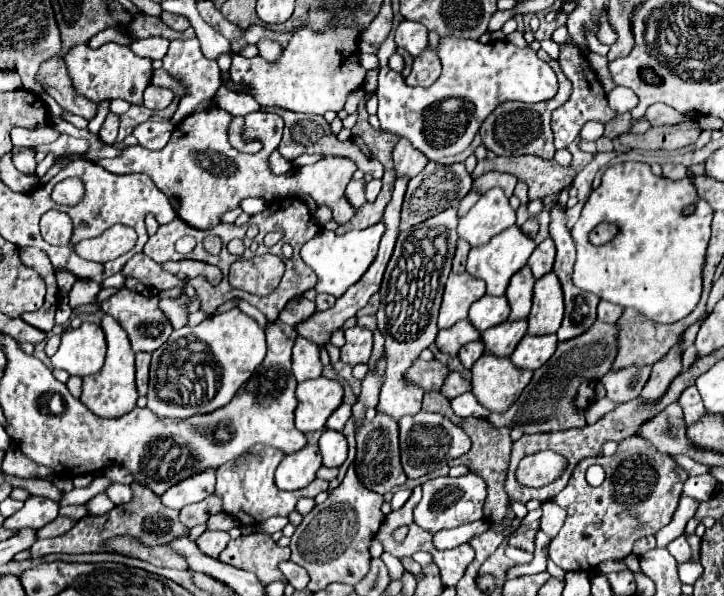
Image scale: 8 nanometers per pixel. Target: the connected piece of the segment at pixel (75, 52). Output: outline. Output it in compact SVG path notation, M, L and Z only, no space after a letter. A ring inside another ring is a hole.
M107 42L101 48L93 50L87 44L77 44L65 52L63 60L67 64L73 88L79 96L85 96L95 104L105 98L121 98L131 104L143 104L143 90L151 80L153 68L149 58L133 56L129 46Z

